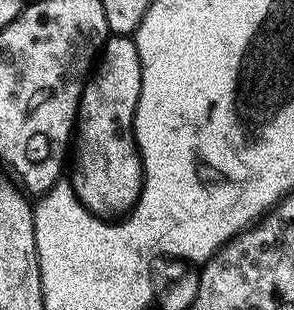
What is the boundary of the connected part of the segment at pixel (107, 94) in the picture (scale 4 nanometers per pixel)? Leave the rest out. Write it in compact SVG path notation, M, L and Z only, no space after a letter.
M113 34L108 37L87 84L83 87L79 113L75 119L73 159L69 164L69 188L85 208L100 218L119 218L130 212L135 201L139 199L139 190L143 184L143 159L139 157L139 146L135 142L135 111L141 94L138 46L131 36Z

